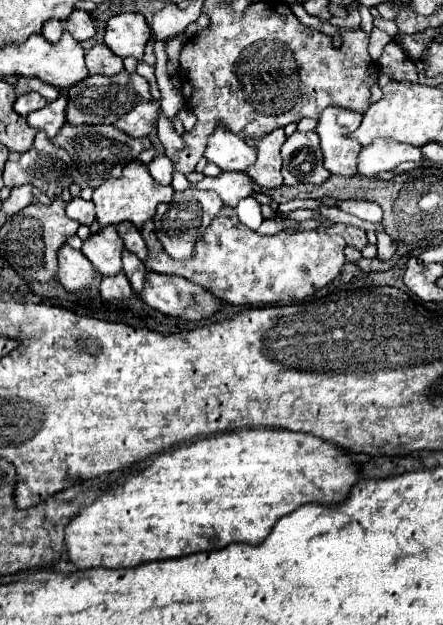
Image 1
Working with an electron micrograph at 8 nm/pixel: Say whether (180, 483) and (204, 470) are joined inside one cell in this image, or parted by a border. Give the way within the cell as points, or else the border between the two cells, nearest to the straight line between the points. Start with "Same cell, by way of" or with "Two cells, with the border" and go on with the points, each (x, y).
Same cell, by way of (191, 472)

